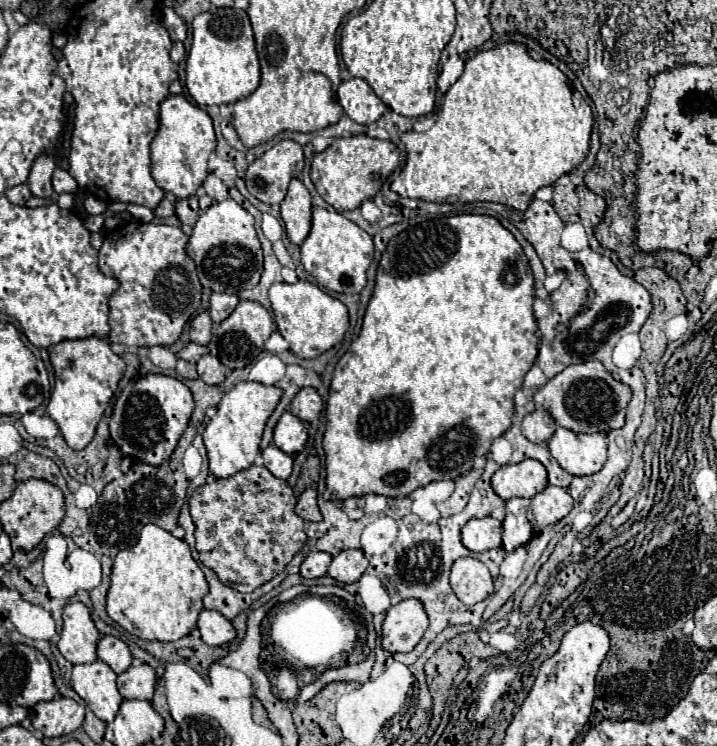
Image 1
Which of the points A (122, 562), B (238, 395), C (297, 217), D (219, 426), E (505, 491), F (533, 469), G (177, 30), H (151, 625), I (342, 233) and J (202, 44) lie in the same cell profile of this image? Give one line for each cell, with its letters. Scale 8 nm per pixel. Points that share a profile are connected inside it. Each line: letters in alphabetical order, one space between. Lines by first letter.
A H
B D
C
E F
G
I
J

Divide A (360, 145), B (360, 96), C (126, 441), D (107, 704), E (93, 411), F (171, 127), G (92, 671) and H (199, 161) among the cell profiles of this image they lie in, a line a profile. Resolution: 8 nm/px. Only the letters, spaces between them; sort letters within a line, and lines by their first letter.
A
B
C
D G
E
F H

